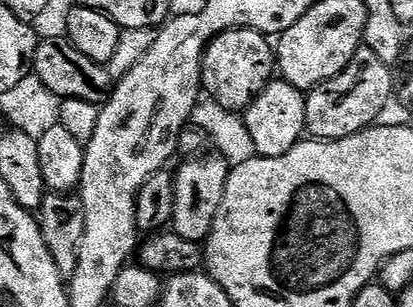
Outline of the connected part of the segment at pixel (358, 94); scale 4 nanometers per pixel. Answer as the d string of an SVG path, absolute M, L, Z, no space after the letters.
M361 45L350 65L338 73L330 81L320 83L313 87L306 95L306 121L304 126L307 134L313 139L341 139L350 137L373 126L376 119L384 111L384 106L394 95L394 71L393 68L374 53L366 45Z

